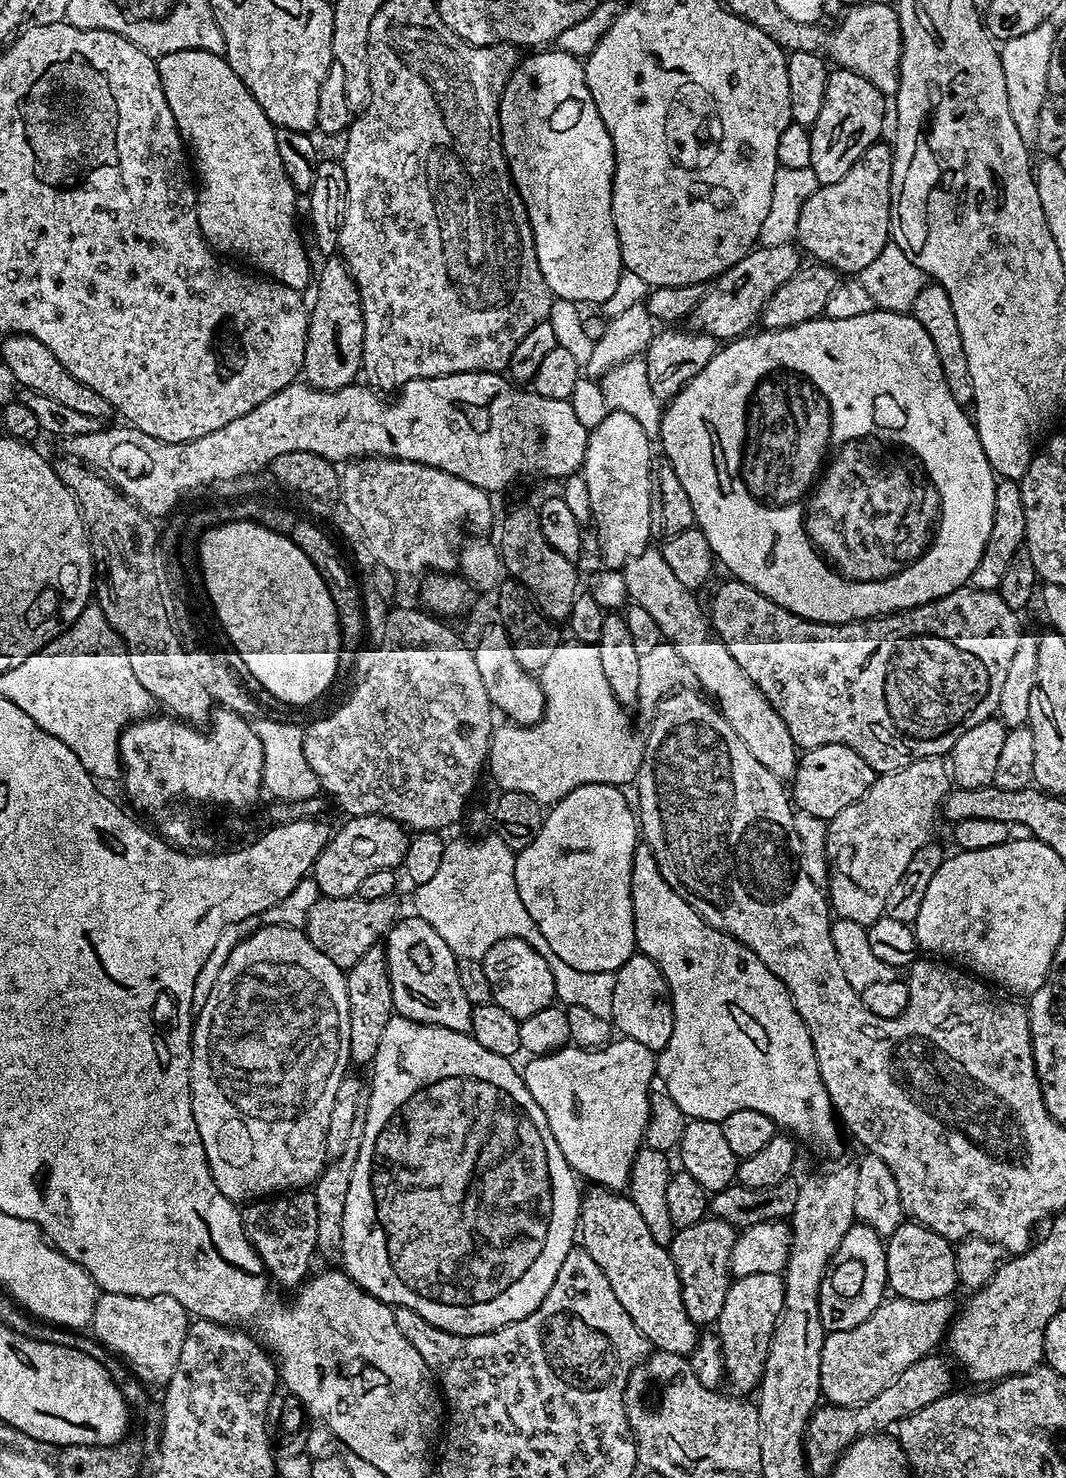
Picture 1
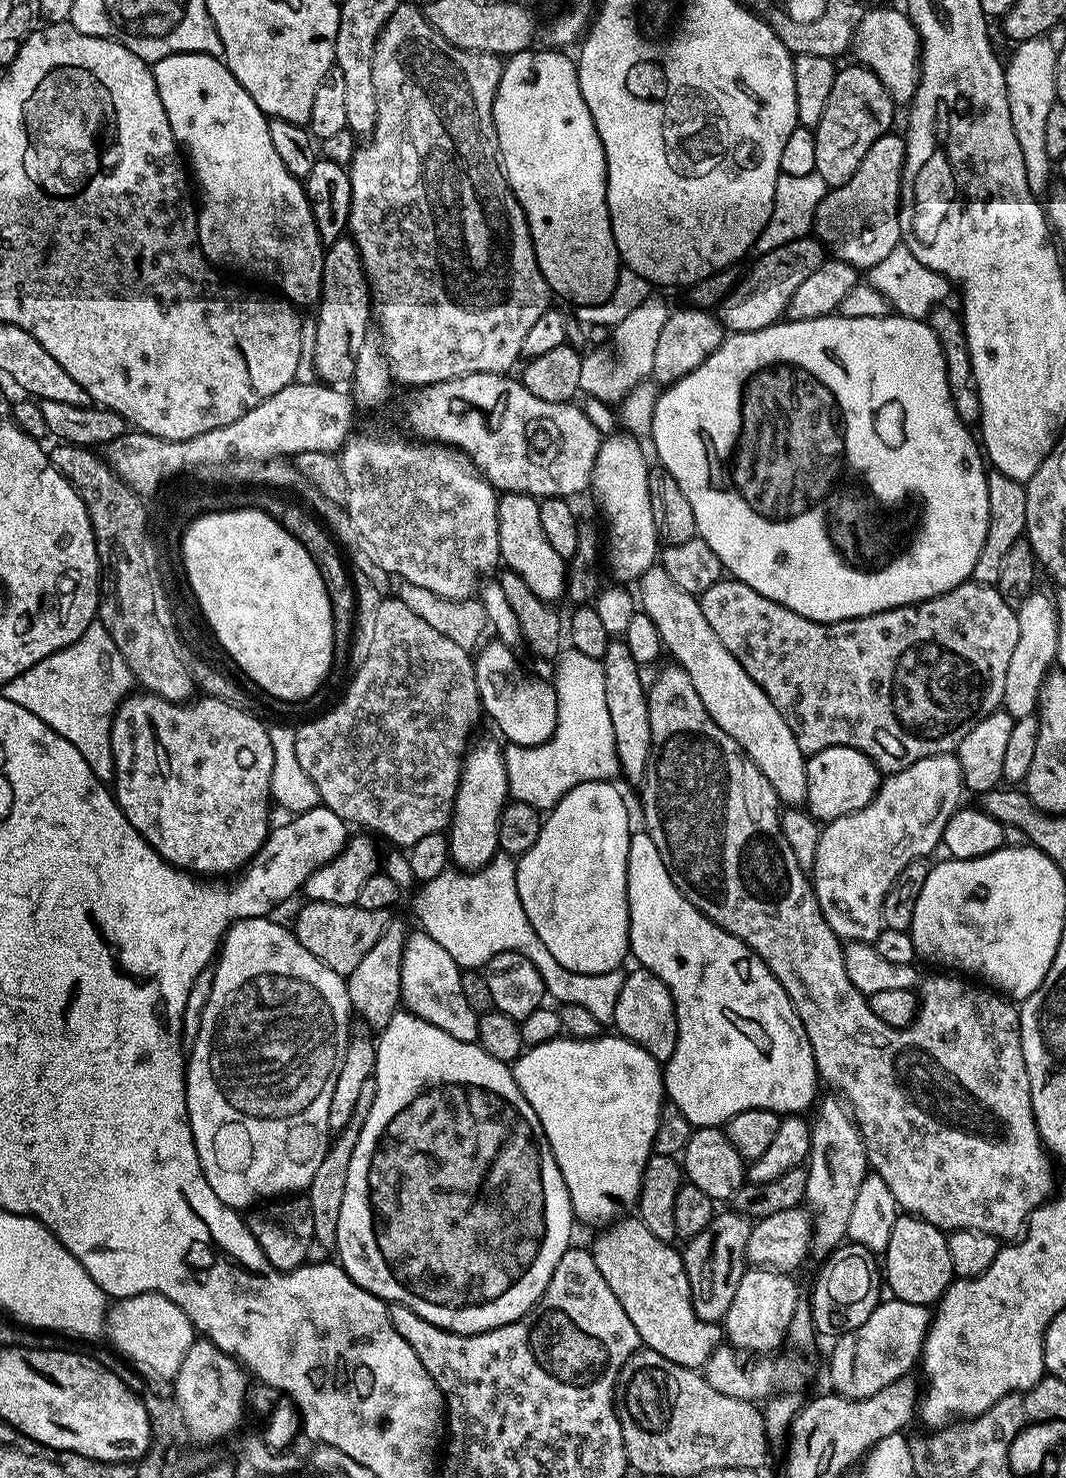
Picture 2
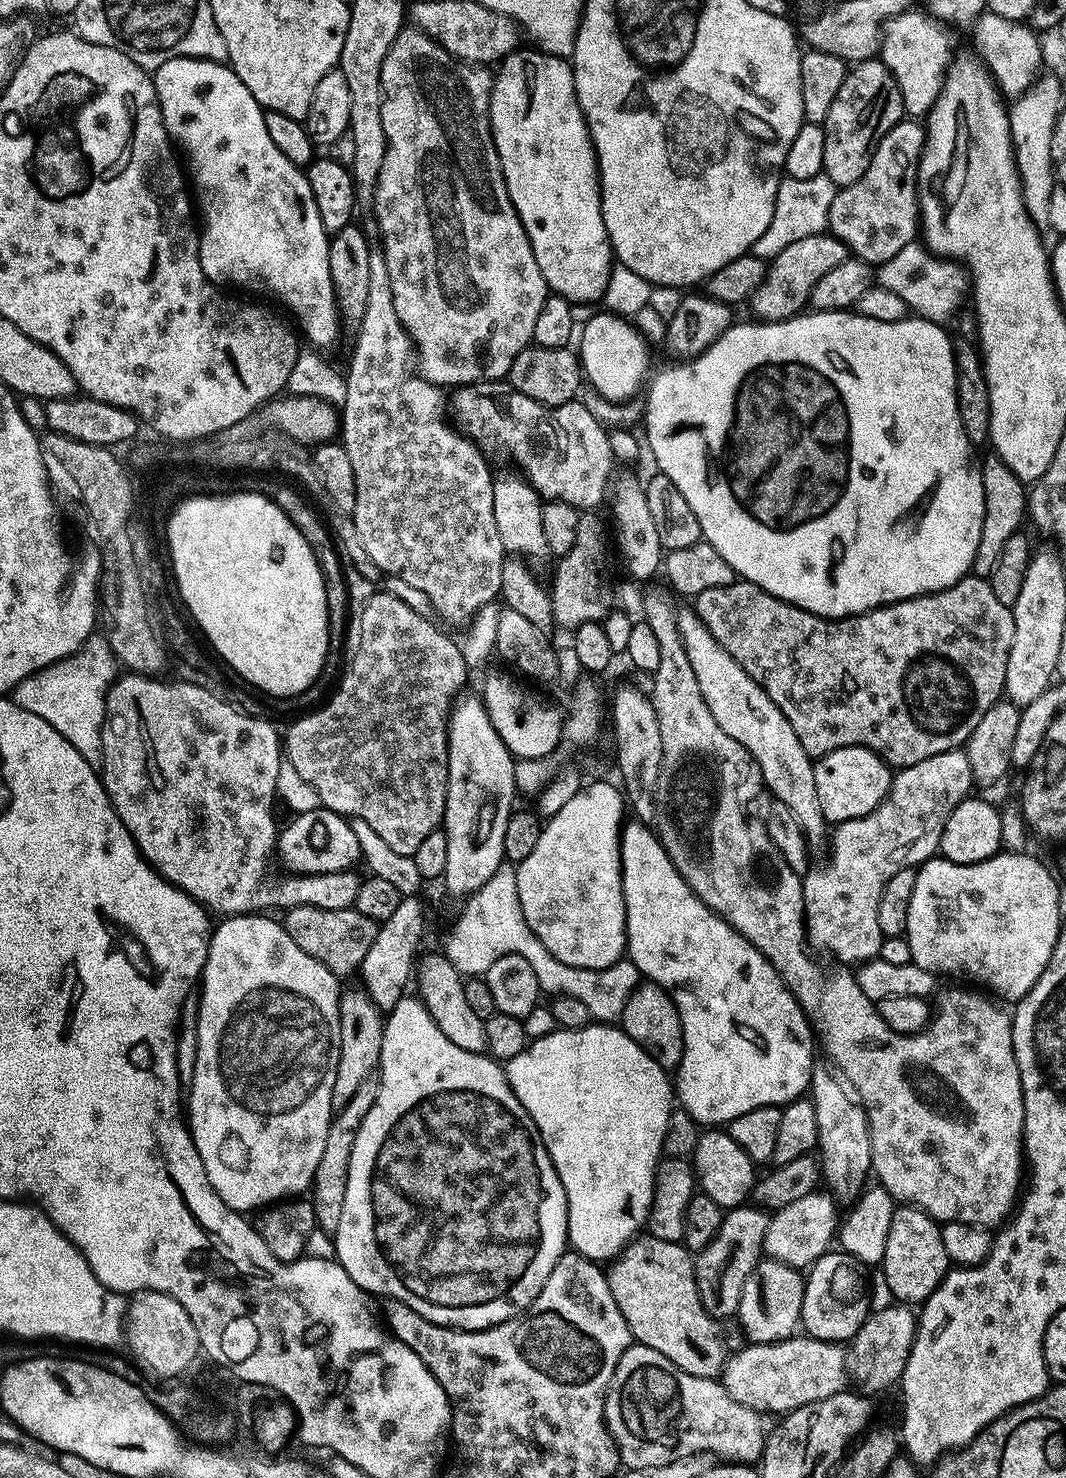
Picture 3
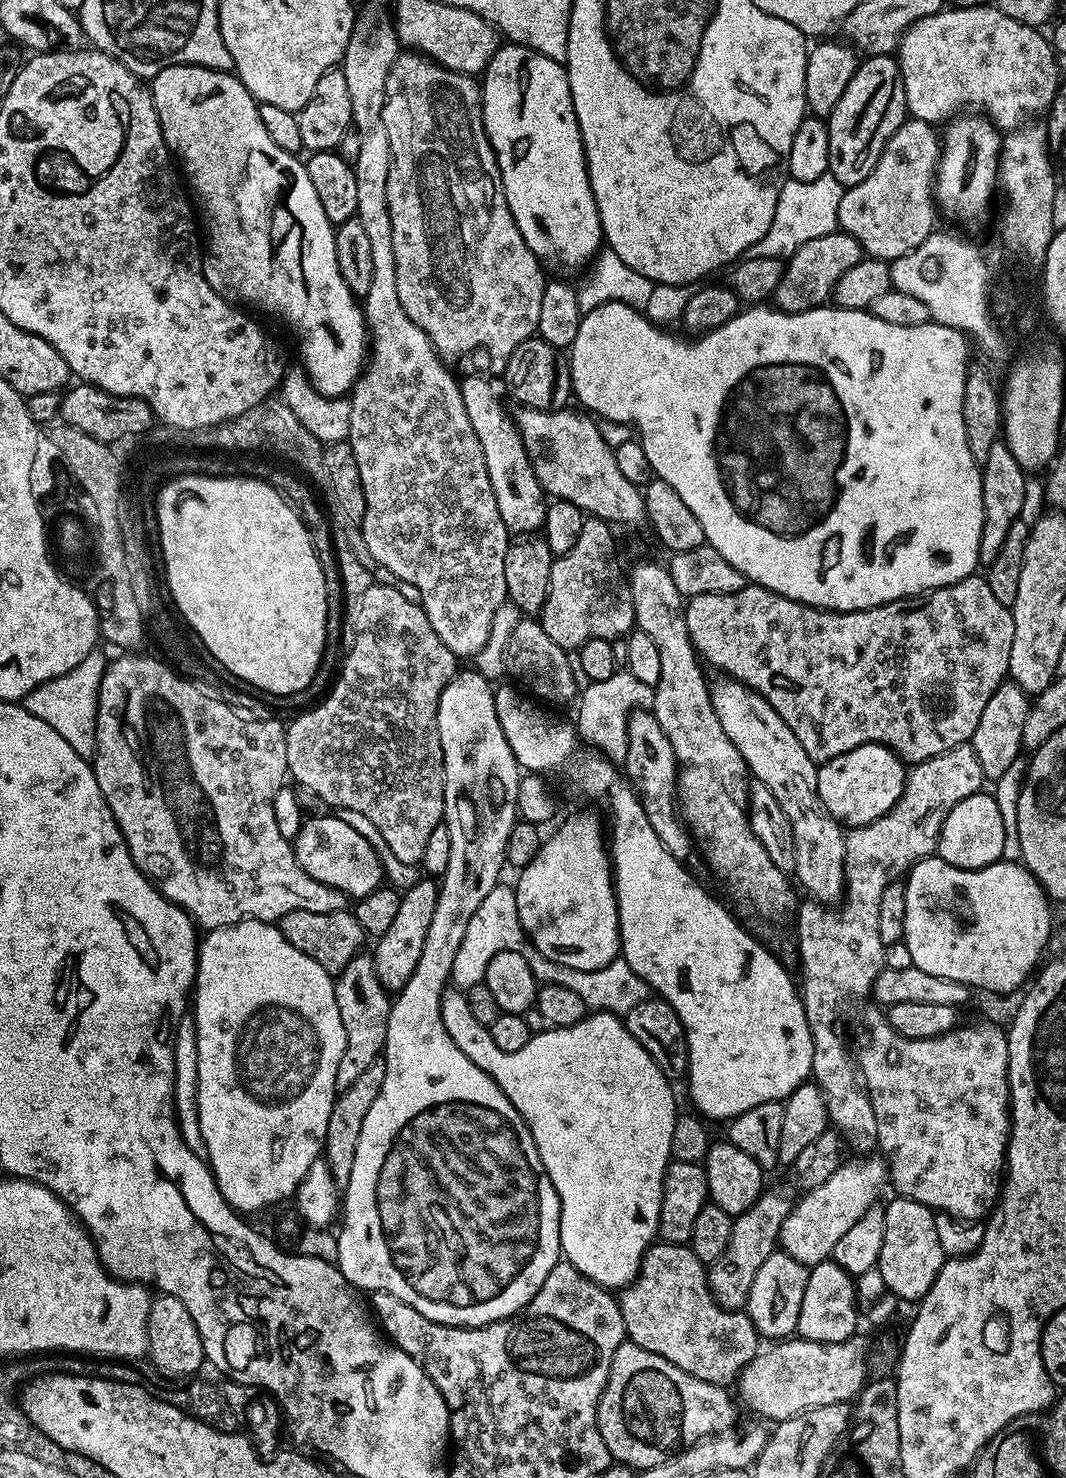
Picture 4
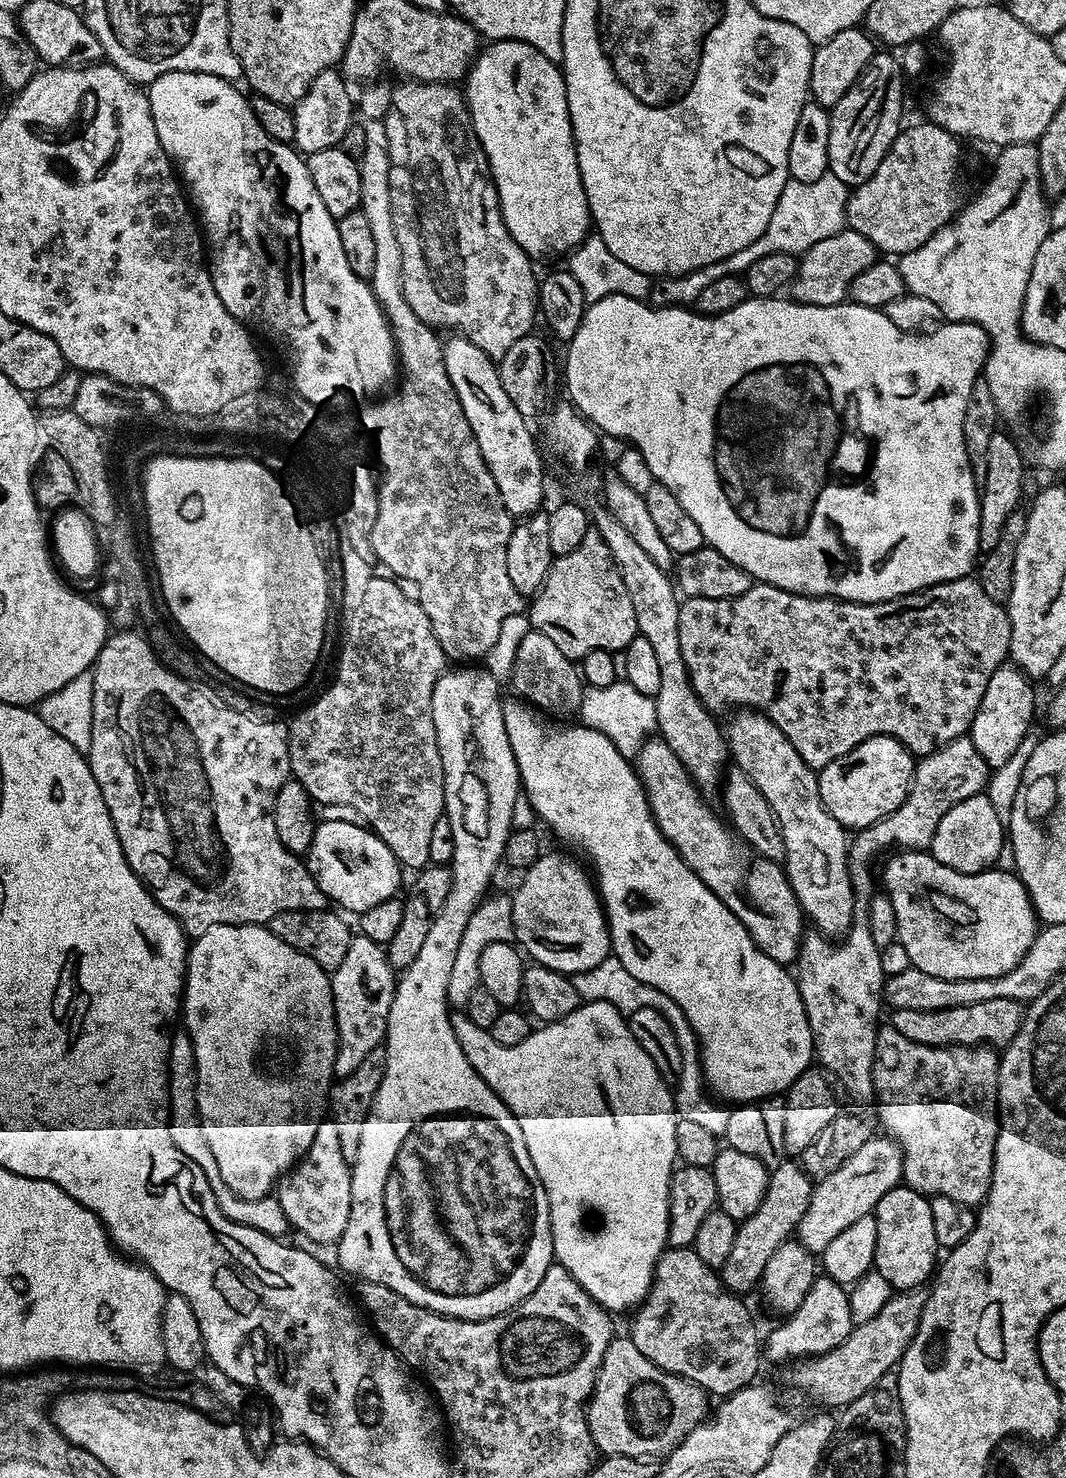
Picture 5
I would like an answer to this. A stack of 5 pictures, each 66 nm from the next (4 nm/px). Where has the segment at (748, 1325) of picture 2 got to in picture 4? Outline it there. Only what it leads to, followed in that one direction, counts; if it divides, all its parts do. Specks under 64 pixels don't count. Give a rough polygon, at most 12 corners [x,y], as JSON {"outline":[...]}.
{"outline":[[777,1250],[762,1262],[746,1311],[772,1342],[791,1337],[809,1265]]}

